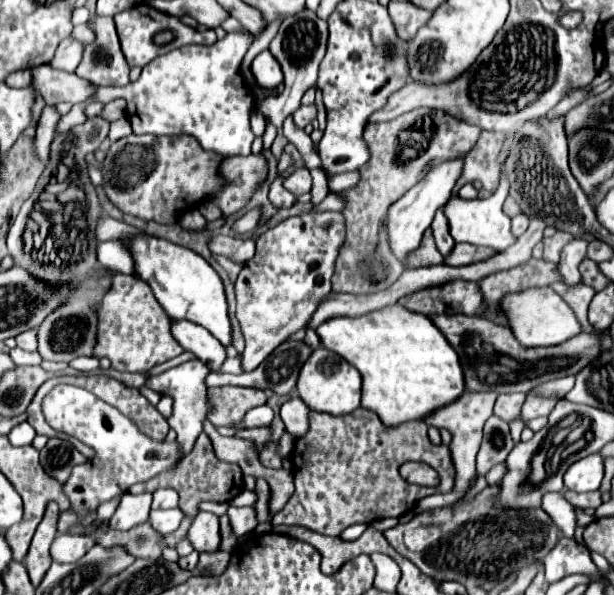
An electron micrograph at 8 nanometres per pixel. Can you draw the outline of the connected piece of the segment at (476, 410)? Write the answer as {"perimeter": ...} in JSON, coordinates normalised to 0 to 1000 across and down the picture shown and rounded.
{"perimeter":[[[757,657],[754,671],[744,671],[744,677],[735,677],[731,684],[718,684],[718,691],[712,691],[712,697],[705,697],[705,704],[692,704],[695,714],[705,718],[725,718],[735,724],[738,741],[731,748],[735,758],[735,771],[741,782],[741,818],[731,829],[718,829],[715,839],[699,839],[692,835],[679,852],[676,862],[692,862],[699,855],[712,855],[712,852],[735,852],[738,845],[744,845],[748,839],[754,839],[754,832],[767,822],[770,808],[777,805],[777,788],[774,788],[774,765],[780,758],[780,745],[783,745],[783,724],[790,708],[803,697],[803,681],[806,681],[809,661],[806,657],[793,657],[793,661],[767,661]]]}

